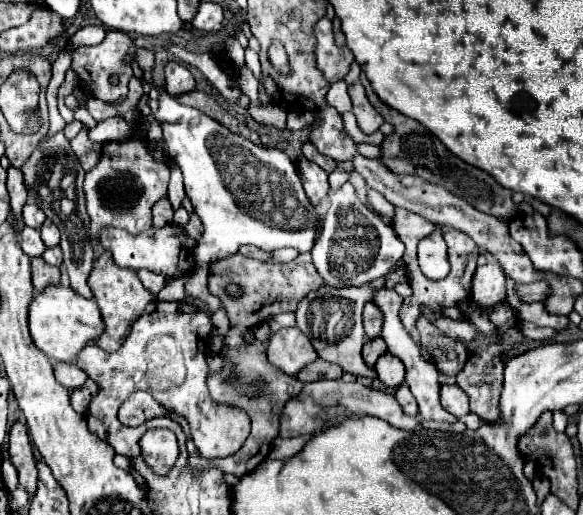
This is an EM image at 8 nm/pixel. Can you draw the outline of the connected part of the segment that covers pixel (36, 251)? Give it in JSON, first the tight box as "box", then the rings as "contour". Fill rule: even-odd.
{"box":[21,226,47,258],"contour":[[[25,226],[21,232],[21,248],[23,248],[23,252],[27,252],[33,258],[33,256],[41,256],[47,246],[43,244],[39,230],[31,230]]]}

